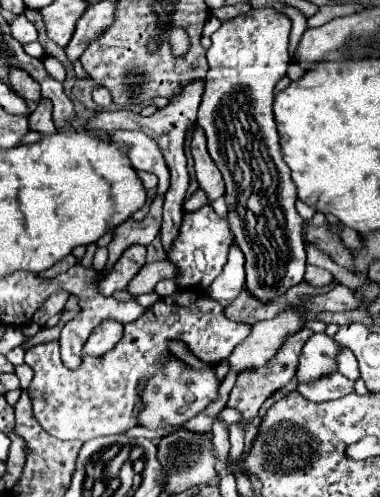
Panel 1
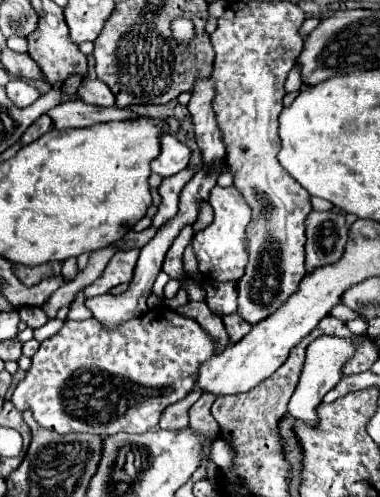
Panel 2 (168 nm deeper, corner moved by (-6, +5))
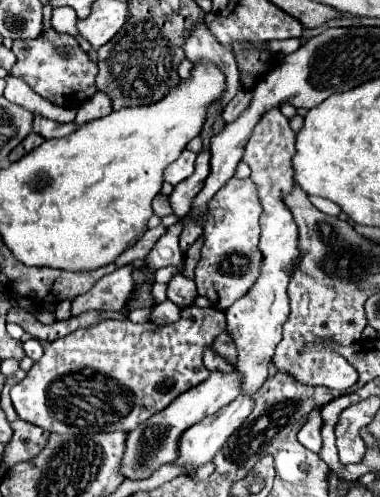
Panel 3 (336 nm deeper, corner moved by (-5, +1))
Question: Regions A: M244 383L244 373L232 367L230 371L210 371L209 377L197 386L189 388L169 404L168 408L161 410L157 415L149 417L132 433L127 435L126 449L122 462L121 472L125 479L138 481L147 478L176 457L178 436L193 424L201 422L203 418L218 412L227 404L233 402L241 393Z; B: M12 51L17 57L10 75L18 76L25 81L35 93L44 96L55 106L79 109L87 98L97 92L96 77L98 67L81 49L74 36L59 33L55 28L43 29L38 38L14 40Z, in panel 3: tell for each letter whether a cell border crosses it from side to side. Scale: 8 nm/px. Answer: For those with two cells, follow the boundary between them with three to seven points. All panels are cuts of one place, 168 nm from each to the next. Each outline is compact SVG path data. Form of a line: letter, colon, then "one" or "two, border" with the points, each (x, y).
A: one
B: one

